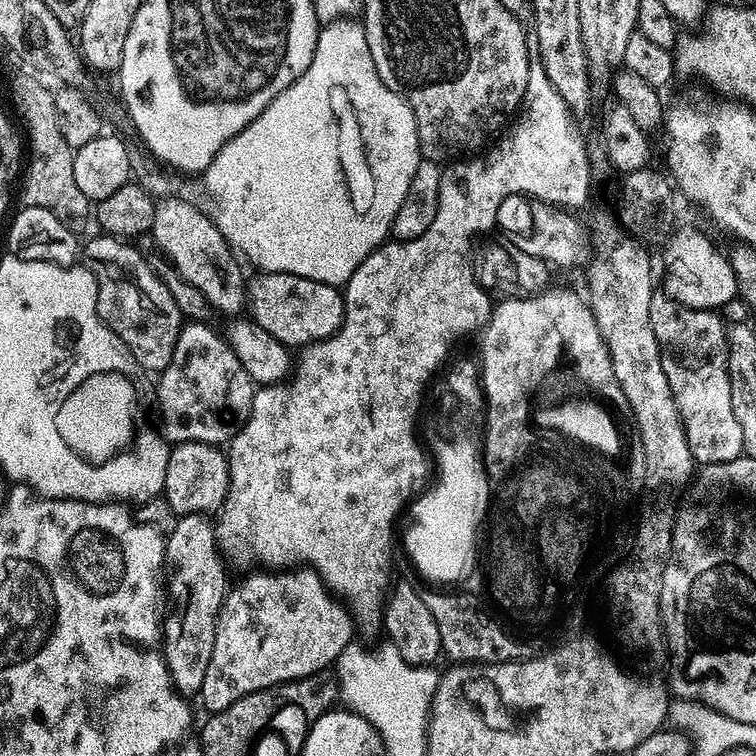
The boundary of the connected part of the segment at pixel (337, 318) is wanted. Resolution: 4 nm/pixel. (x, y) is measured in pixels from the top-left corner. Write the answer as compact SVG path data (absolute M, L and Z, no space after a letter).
M260 272L247 281L246 287L251 319L283 344L307 346L328 340L340 331L344 322L344 297L335 284L323 284L285 272Z

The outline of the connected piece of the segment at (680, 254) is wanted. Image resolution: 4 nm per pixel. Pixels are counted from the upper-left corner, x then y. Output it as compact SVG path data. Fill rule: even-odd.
M690 228L677 229L670 237L666 249L670 275L666 278L664 290L672 299L688 308L704 308L708 311L723 309L722 306L737 299L739 284L732 261L716 249L704 233Z

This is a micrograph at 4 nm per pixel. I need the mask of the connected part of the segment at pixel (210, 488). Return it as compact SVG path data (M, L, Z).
M186 442L177 444L168 453L168 460L162 465L166 482L162 495L178 514L212 514L223 508L228 497L228 457L215 444Z

